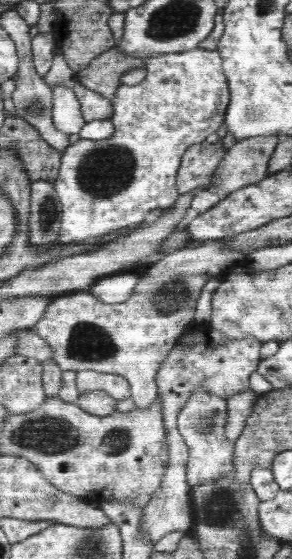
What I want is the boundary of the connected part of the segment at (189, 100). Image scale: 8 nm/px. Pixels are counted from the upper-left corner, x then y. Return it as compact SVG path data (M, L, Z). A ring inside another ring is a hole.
M199 47L193 48L189 51L159 54L154 56L144 57L145 66L147 69L146 79L138 85L127 86L121 85L112 101L113 113L111 116L112 124L114 125L114 132L112 136L102 140L86 140L80 139L75 143L71 143L66 150L62 153L61 163L59 166L58 178L53 182L56 189L56 194L62 203L63 217L61 222L61 231L59 232L60 243L68 244L90 237L99 237L118 229L124 229L126 227L133 227L142 224L145 220L145 216L156 210L156 208L168 209L172 207L176 202L179 192L176 187L176 178L178 176L178 168L180 168L180 162L184 152L188 148L192 147L193 144L198 144L204 141L210 134L214 134L220 124L224 122L226 110L228 108L230 100L229 85L226 76L223 71L222 57L218 49L206 50Z

